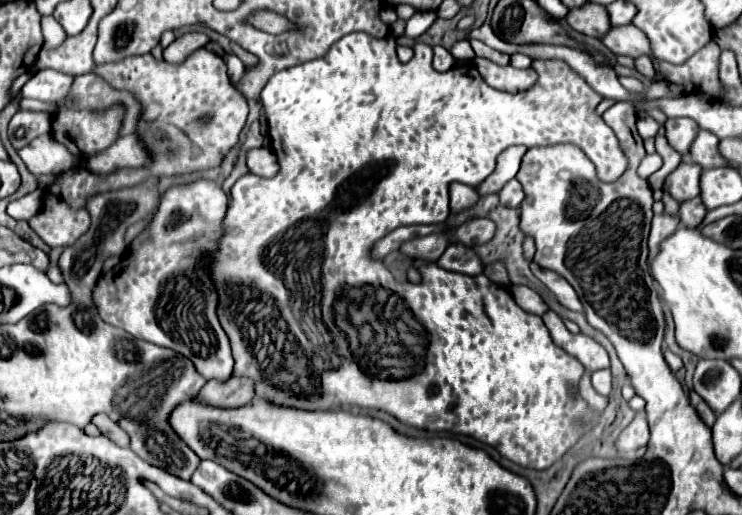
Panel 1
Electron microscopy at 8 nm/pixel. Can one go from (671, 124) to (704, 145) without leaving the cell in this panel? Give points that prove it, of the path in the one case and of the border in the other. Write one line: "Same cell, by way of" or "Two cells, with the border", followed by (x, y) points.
Two cells, with the border (688, 157), (692, 143), (694, 143), (697, 134), (699, 133), (699, 129)

